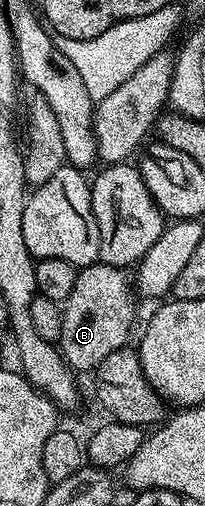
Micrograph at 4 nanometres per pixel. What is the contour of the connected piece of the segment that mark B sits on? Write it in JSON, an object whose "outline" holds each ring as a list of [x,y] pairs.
{"outline":[[[96,263],[79,269],[73,291],[61,302],[63,318],[57,348],[72,370],[93,371],[113,351],[124,348],[135,325],[137,293],[126,268]]]}

